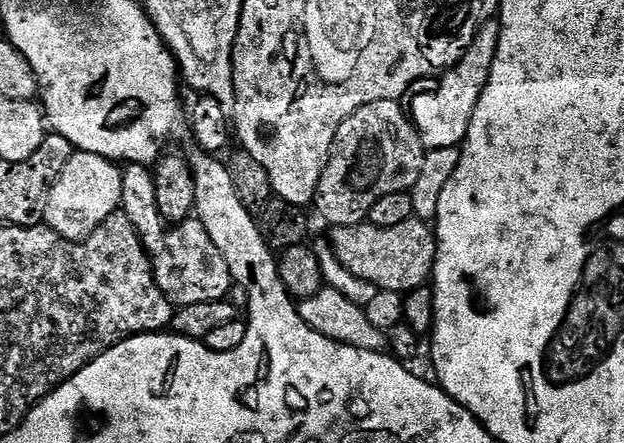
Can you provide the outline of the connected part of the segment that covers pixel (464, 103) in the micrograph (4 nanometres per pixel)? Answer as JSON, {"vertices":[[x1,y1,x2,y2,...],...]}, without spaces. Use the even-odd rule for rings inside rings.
{"vertices":[[497,19,487,20,476,34,476,38,468,46,465,55,462,56,461,60,454,63,454,71,447,73,441,79,436,92,422,94,414,98,410,116,420,134,422,145,427,151,459,147,466,139,476,102,479,101,480,94,483,93,486,79,492,70,492,62,496,58,499,34,500,26],[446,93,456,93,456,102,446,102]]}

